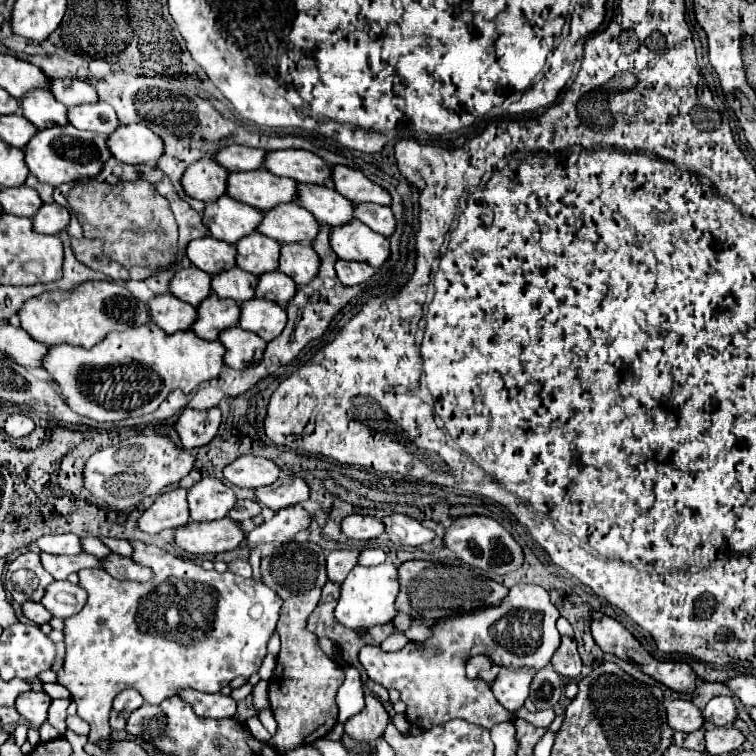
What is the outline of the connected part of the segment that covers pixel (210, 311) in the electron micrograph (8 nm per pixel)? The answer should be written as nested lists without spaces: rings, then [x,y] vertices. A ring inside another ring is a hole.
[[[210,294],[198,304],[196,320],[192,322],[190,330],[204,340],[216,340],[218,332],[238,324],[238,316],[240,306],[234,304],[234,300],[222,300]]]

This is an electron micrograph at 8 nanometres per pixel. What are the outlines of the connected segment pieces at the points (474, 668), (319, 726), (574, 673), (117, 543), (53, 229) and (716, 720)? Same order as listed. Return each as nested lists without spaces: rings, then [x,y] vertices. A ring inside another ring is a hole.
[[[484,655],[474,656],[466,662],[465,669],[467,677],[474,679],[478,676],[480,671],[490,669],[490,662]]]
[[[314,542],[280,544],[268,556],[262,556],[260,574],[264,584],[274,588],[284,600],[276,628],[282,650],[278,654],[278,664],[268,688],[270,708],[278,722],[278,732],[274,738],[270,738],[270,746],[284,754],[292,748],[324,738],[334,728],[338,720],[338,706],[334,698],[344,682],[344,670],[318,648],[316,636],[306,632],[306,620],[316,608],[320,590],[328,580],[326,550]]]
[[[562,636],[562,644],[556,650],[556,654],[552,656],[552,668],[566,678],[578,678],[580,670],[582,670],[582,660],[576,652],[576,642],[570,636]]]
[[[102,536],[100,538],[114,554],[120,554],[120,556],[130,556],[130,552],[132,552],[132,548],[130,548],[130,542],[128,540],[118,540],[118,538],[106,538],[106,536]]]
[[[42,204],[32,218],[32,228],[38,234],[58,234],[66,228],[70,220],[70,212],[60,204]]]
[[[716,696],[712,698],[706,708],[702,710],[706,722],[714,726],[728,726],[738,718],[738,710],[734,706],[734,700],[730,696]]]

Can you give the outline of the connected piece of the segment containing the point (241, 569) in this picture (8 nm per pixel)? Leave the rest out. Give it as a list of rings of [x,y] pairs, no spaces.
[[[232,560],[232,562],[228,564],[228,570],[230,570],[230,572],[238,572],[238,574],[244,576],[244,578],[250,578],[250,576],[252,576],[252,568],[250,568],[250,564],[248,564],[246,560]]]

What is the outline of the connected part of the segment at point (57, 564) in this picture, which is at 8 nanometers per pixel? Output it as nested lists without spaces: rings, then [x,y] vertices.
[[[40,552],[42,566],[54,576],[54,580],[66,580],[68,574],[85,568],[99,568],[100,560],[90,554],[76,554],[76,556],[54,556]]]

